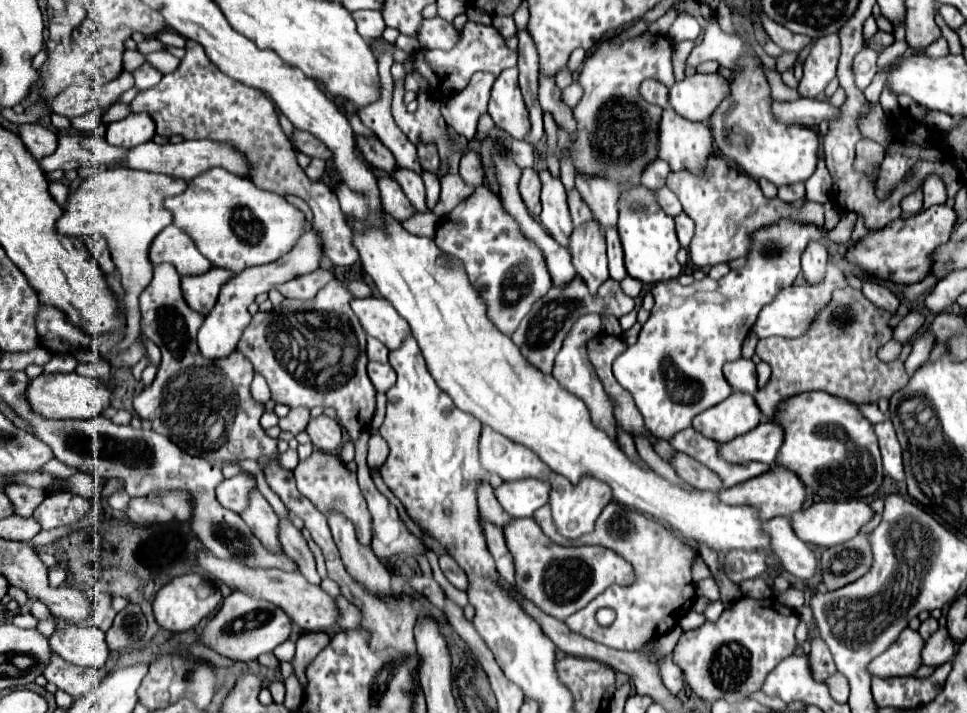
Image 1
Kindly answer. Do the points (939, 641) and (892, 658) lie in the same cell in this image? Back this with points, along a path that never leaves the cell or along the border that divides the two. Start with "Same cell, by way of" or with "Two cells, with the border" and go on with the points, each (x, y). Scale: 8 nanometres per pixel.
Two cells, with the border (922, 665), (921, 651), (924, 647), (925, 641)

